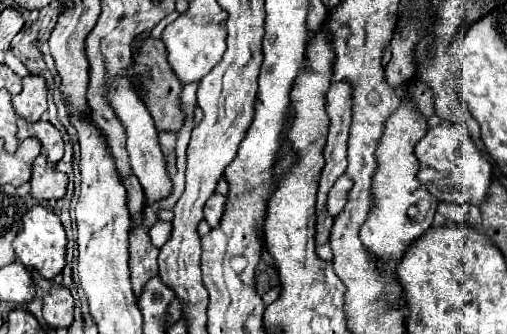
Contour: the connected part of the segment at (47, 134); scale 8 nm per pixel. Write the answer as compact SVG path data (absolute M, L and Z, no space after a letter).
M19 120L19 132L17 138L25 140L25 138L39 138L43 144L43 152L47 152L49 162L59 162L63 156L63 138L61 132L45 120L39 122L27 122L27 120Z

